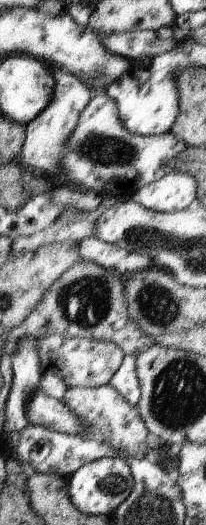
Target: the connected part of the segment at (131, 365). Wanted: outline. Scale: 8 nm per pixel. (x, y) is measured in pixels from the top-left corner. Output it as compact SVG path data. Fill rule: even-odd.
M127 354L123 357L122 365L109 381L125 398L131 406L138 405L142 399L142 385L140 385L137 354Z

